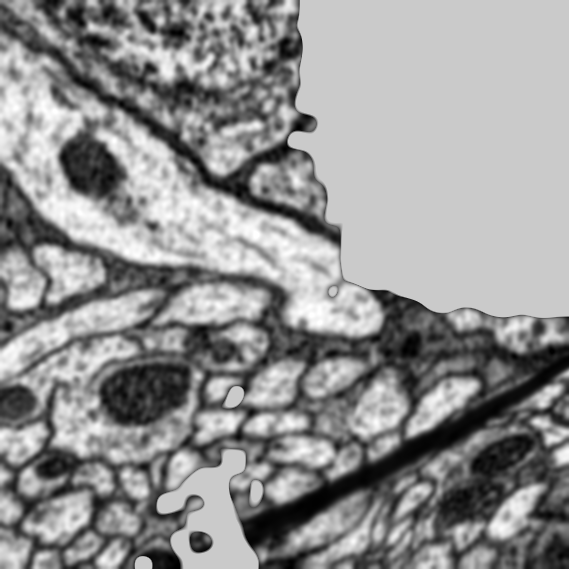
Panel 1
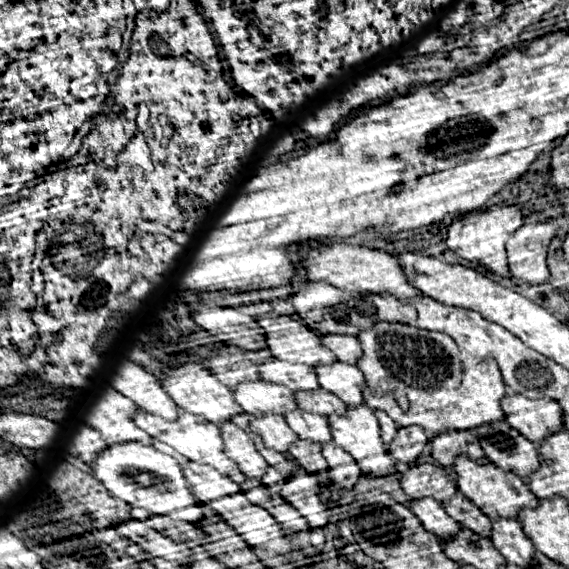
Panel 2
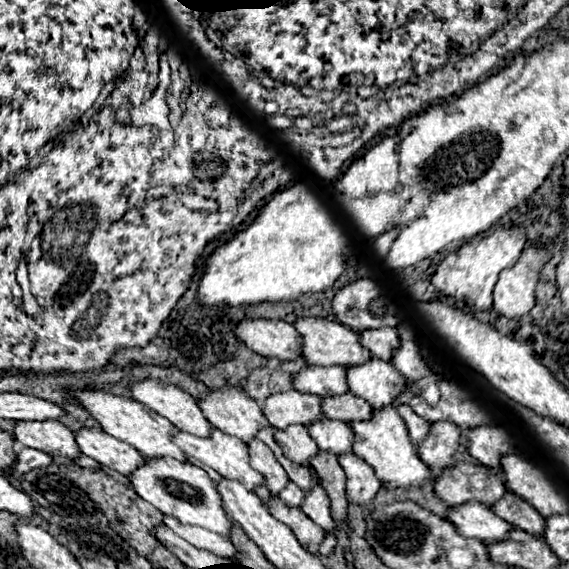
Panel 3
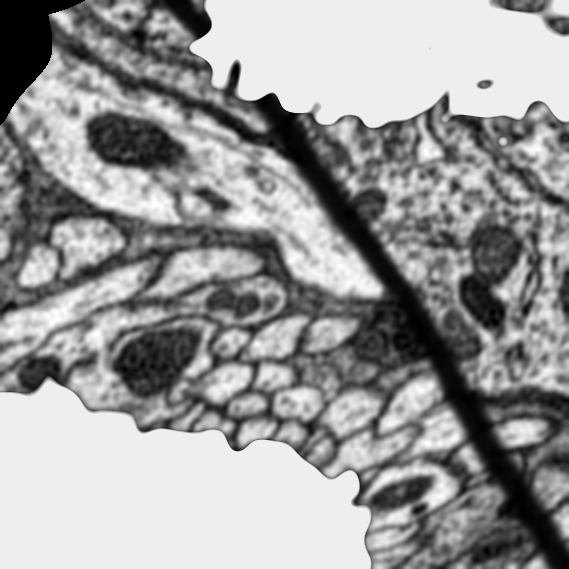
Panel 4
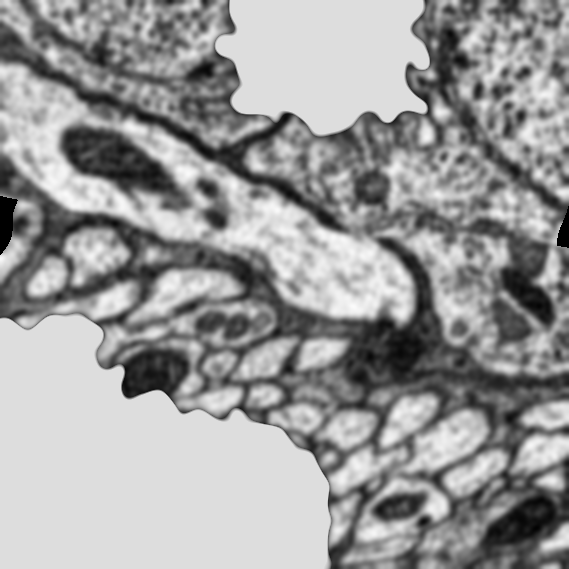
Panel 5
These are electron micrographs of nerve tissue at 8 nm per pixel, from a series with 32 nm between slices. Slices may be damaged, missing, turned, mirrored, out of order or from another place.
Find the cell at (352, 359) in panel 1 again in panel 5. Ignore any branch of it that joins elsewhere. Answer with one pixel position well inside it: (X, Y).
(319, 353)

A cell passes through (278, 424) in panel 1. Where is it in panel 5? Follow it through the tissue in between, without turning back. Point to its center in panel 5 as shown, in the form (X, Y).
(263, 395)

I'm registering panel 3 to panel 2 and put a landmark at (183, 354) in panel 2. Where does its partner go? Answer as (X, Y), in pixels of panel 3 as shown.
(215, 372)

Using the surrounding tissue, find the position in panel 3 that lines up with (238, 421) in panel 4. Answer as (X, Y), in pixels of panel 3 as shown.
(357, 426)

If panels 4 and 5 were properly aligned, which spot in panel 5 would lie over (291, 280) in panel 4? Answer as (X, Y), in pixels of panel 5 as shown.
(282, 301)

